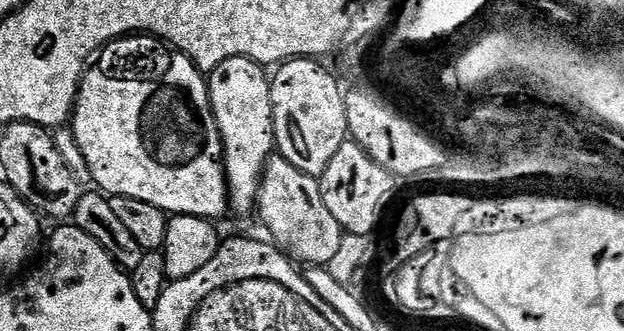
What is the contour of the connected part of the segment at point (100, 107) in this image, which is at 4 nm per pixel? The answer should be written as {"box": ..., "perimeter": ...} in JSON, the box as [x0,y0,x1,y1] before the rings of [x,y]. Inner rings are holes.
{"box":[70,34,229,221],"perimeter":[[[136,34],[131,38],[111,40],[99,53],[96,65],[85,71],[80,78],[80,89],[76,95],[76,106],[72,110],[70,127],[78,142],[78,150],[82,150],[82,158],[86,158],[86,166],[92,175],[92,184],[109,197],[125,196],[138,198],[142,202],[150,202],[150,206],[158,206],[165,214],[172,216],[201,216],[204,220],[219,221],[219,216],[229,211],[228,180],[224,177],[224,147],[220,141],[220,131],[212,113],[212,103],[208,93],[208,82],[205,73],[197,68],[196,63],[183,52],[173,51],[164,41],[147,34]]]}

